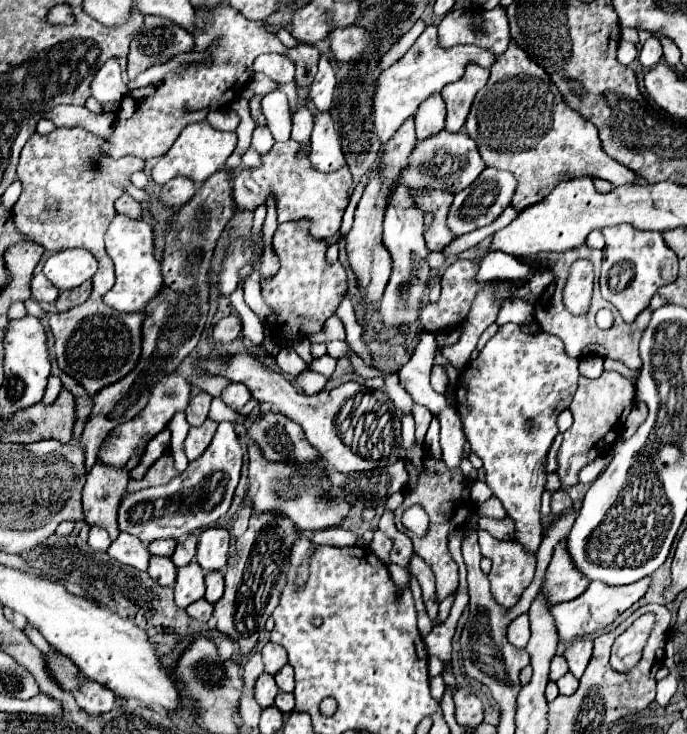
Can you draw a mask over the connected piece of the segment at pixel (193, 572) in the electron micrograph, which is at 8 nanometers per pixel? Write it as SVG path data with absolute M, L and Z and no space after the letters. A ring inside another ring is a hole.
M190 562L188 566L178 568L174 582L174 598L180 608L196 602L204 596L204 570L200 570L198 562Z

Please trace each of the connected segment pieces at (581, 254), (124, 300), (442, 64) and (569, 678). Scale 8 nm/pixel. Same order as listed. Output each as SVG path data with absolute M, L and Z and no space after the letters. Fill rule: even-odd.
M580 246L580 248L568 250L568 252L564 252L564 254L538 254L538 256L544 256L544 258L554 260L554 264L550 266L550 270L552 270L554 276L556 276L556 280L542 292L538 304L534 306L534 310L536 310L534 318L536 318L538 326L540 326L540 330L558 336L558 338L564 342L564 346L566 346L566 354L572 356L572 358L582 358L588 354L594 354L602 356L602 358L620 360L620 362L624 362L628 368L638 370L638 368L640 368L638 342L640 342L642 332L646 330L646 326L648 326L648 322L650 322L650 310L646 308L632 324L626 324L626 322L620 318L620 312L601 296L599 277L602 265L602 250L590 250L590 248L586 248L586 246ZM580 258L586 258L586 260L592 262L595 279L588 312L576 316L576 314L570 314L570 312L566 310L566 306L564 306L564 302L562 302L562 292L564 292L564 286L566 286L566 278L568 278L570 266L572 266L576 260L580 260ZM602 306L604 306L604 308L610 308L612 314L614 314L614 324L612 324L612 328L608 328L608 330L600 330L600 328L596 326L596 322L594 322L594 314L596 314L596 310L602 308Z
M116 216L106 232L106 252L116 266L116 284L104 294L102 302L122 314L142 312L146 304L162 290L162 270L154 256L154 228L148 222L136 222L126 216Z
M436 24L426 26L426 30L420 34L414 46L396 64L384 70L376 80L376 92L372 96L372 122L382 146L384 142L388 142L388 138L392 138L392 134L396 134L404 120L416 114L418 106L432 92L440 92L446 84L460 80L464 76L468 62L476 62L478 66L484 66L488 70L488 66L492 66L492 62L496 62L498 58L496 54L488 54L488 50L480 50L476 46L442 48L438 46L438 38L434 32Z
M568 672L568 674L564 674L558 682L558 688L560 688L560 694L564 694L564 696L570 696L576 688L578 688L578 680Z

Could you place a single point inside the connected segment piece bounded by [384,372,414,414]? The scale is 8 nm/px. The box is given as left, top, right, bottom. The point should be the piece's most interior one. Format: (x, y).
(401, 398)

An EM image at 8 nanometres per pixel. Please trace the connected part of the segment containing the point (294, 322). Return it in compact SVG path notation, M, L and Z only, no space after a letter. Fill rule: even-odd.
M306 218L280 224L272 236L272 250L280 260L280 268L274 276L262 278L260 288L266 304L274 314L274 330L278 342L296 342L322 330L324 320L336 312L340 294L346 292L346 270L340 262L328 262L328 242L312 238Z

